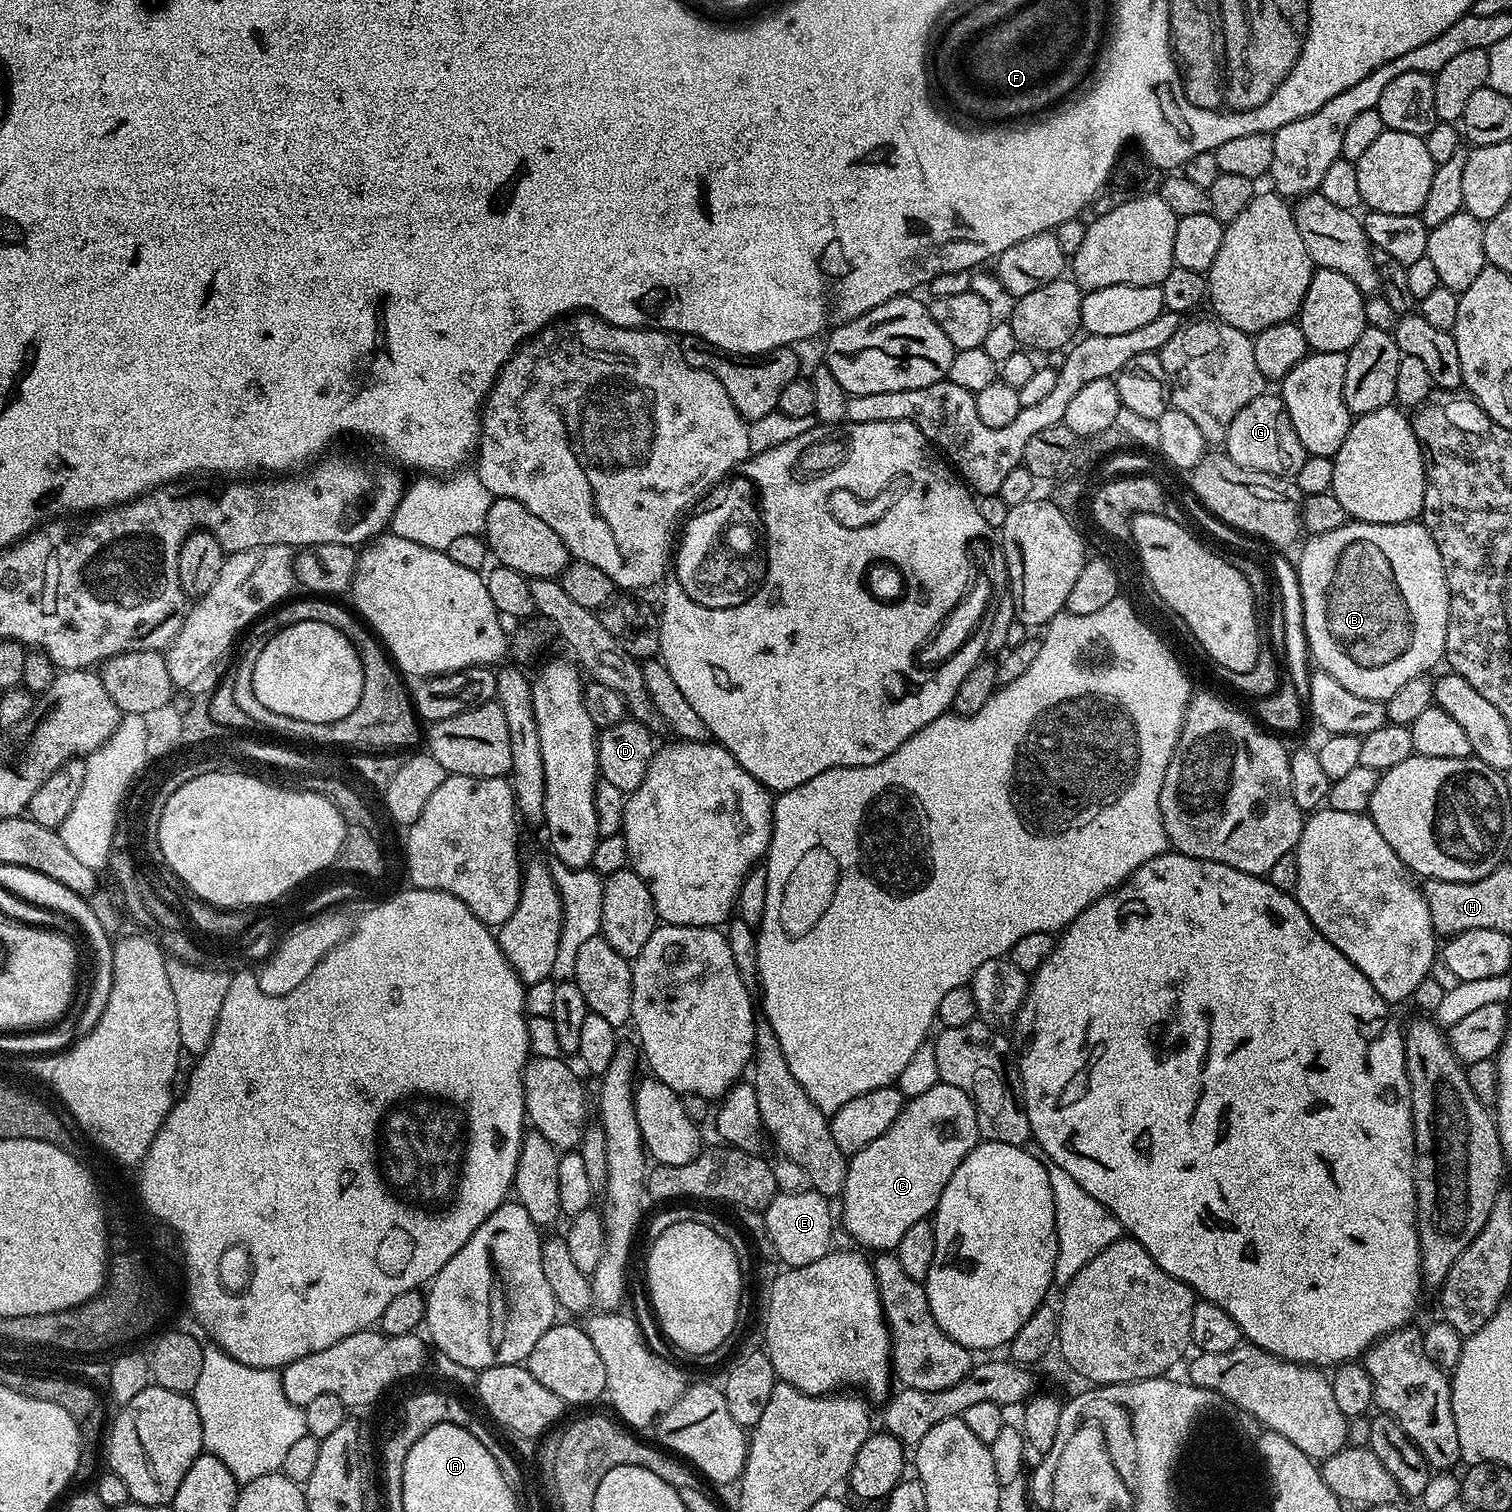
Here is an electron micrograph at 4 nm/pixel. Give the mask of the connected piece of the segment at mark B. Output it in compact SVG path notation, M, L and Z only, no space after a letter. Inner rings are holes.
M1349 522L1338 530L1330 530L1326 534L1308 536L1303 541L1304 549L1300 552L1298 571L1301 584L1302 606L1305 608L1305 636L1308 639L1308 651L1319 671L1330 674L1334 682L1342 682L1350 694L1358 694L1358 698L1388 701L1410 678L1418 678L1431 673L1436 663L1444 660L1446 646L1446 626L1448 625L1448 583L1446 570L1442 566L1442 554L1438 554L1438 546L1434 546L1434 538L1421 522L1406 524L1361 524Z

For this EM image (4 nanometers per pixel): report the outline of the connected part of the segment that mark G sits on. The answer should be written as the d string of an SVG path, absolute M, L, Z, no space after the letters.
M1265 394L1254 398L1254 402L1246 402L1246 406L1234 414L1222 448L1238 466L1285 478L1295 477L1296 472L1302 470L1306 455L1302 442L1298 442L1294 422L1290 422L1290 414L1286 414L1286 406L1276 394Z

